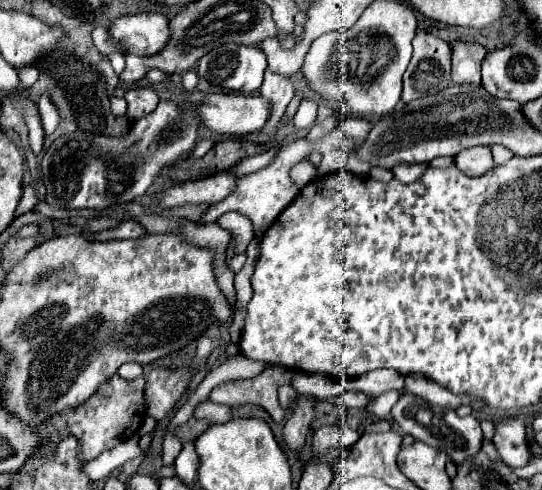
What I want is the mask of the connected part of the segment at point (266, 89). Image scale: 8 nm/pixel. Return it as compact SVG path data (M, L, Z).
M267 70L263 86L259 88L259 92L271 104L271 116L269 116L267 124L263 126L263 132L265 134L275 134L277 126L279 126L283 114L285 114L287 104L295 96L293 82L289 78L285 78L285 76L277 76L277 74L273 74L273 72Z

